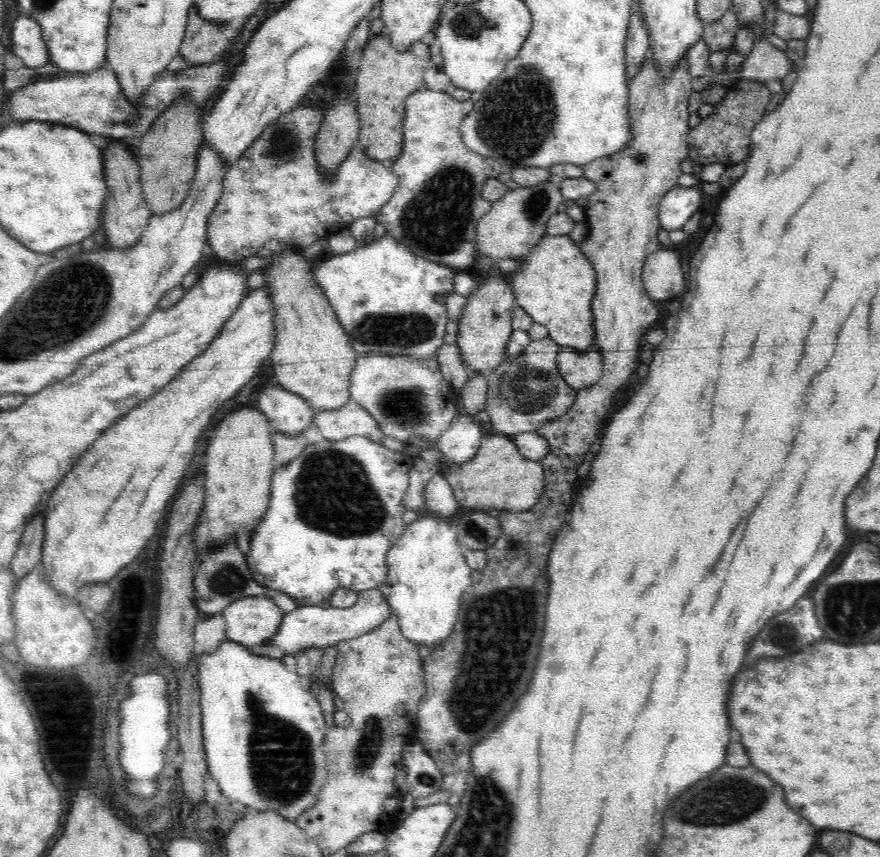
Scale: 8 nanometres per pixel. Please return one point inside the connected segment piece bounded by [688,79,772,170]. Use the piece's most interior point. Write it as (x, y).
(724, 137)

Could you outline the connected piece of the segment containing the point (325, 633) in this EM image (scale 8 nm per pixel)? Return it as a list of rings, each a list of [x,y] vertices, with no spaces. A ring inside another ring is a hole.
[[[380,589],[362,590],[356,604],[350,608],[330,606],[326,609],[321,606],[300,606],[292,612],[285,613],[279,631],[264,643],[279,648],[283,656],[296,656],[296,654],[300,654],[304,650],[312,650],[312,648],[320,648],[324,651],[330,646],[334,648],[342,640],[350,640],[350,638],[362,636],[366,632],[372,632],[392,614],[390,605]]]

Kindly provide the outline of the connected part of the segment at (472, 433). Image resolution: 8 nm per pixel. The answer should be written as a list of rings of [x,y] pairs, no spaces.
[[[458,415],[451,428],[432,447],[440,452],[446,462],[464,465],[476,457],[486,433],[477,418]]]

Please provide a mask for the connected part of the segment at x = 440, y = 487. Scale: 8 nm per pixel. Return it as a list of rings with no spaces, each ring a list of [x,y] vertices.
[[[436,472],[426,484],[424,490],[424,506],[436,517],[446,518],[455,514],[459,502],[454,498],[450,483],[444,475]]]

